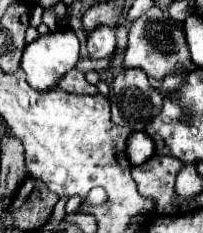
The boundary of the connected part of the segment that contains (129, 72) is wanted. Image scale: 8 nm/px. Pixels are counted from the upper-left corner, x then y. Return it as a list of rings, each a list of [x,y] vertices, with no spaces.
[[[124,69],[112,85],[112,121],[142,131],[148,119],[162,109],[162,93],[156,91],[146,73],[140,69]]]

